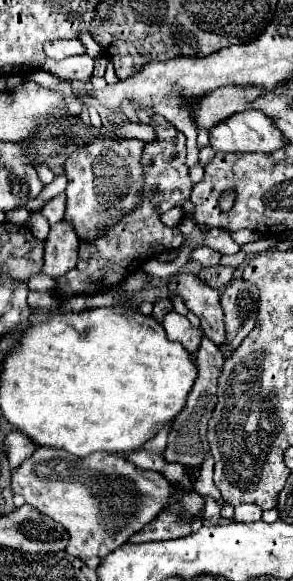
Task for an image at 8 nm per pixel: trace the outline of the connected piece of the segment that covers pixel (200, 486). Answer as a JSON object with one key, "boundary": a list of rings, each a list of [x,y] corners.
{"boundary":[[[210,452],[206,457],[206,461],[203,463],[200,471],[200,477],[194,484],[196,491],[202,495],[208,495],[213,497],[222,507],[224,500],[213,482],[214,473],[214,459]]]}

